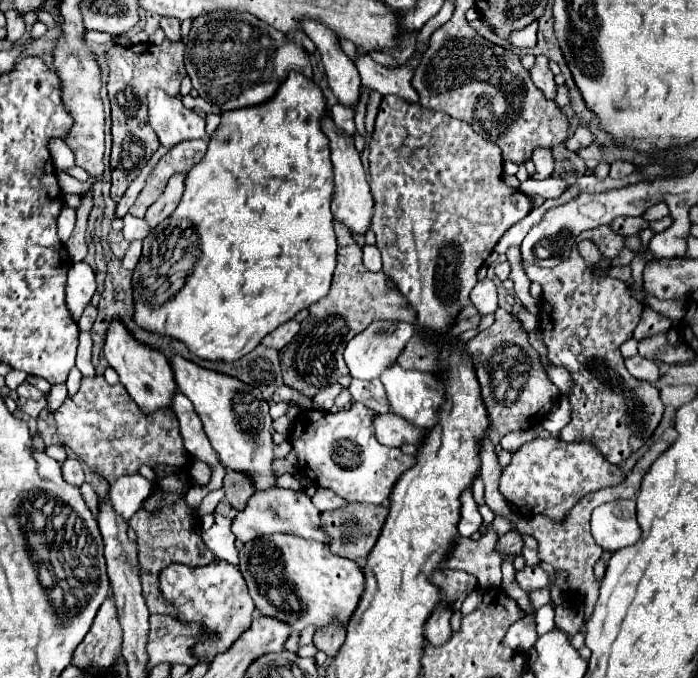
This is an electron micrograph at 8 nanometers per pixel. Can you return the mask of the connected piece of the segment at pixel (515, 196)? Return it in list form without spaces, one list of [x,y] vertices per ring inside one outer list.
[[[387,95],[383,97],[383,103],[379,107],[379,115],[375,121],[375,131],[371,135],[369,141],[369,173],[371,173],[371,195],[375,201],[375,215],[371,221],[371,229],[377,235],[377,247],[383,255],[383,273],[387,273],[393,283],[397,285],[397,289],[401,291],[401,295],[407,297],[409,305],[417,311],[417,323],[421,329],[425,329],[427,333],[433,335],[441,335],[447,333],[453,327],[453,321],[457,317],[457,313],[469,305],[469,293],[477,283],[477,269],[485,263],[485,259],[491,255],[491,251],[495,249],[497,241],[503,237],[503,233],[515,225],[517,221],[521,221],[529,211],[531,211],[531,201],[527,195],[523,195],[521,191],[515,191],[511,187],[507,187],[501,179],[503,173],[503,157],[501,157],[501,149],[495,143],[489,143],[487,139],[483,139],[481,135],[477,135],[469,123],[453,119],[441,111],[431,111],[421,107],[419,103],[411,105],[401,97],[395,95]]]

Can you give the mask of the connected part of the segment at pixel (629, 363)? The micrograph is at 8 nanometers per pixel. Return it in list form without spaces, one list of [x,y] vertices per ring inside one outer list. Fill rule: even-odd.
[[[635,355],[635,357],[629,357],[625,359],[625,367],[629,369],[629,373],[641,381],[649,381],[649,383],[655,383],[659,379],[659,367],[655,361],[651,359],[645,359],[641,355]]]

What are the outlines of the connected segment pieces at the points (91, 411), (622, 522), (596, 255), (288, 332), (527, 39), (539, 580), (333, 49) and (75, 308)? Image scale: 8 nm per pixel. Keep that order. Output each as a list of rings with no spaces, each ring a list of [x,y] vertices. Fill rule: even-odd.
[[[101,375],[83,377],[77,395],[65,399],[55,411],[55,421],[61,443],[111,483],[121,475],[137,473],[141,465],[171,465],[187,469],[191,461],[183,447],[179,421],[173,411],[157,411],[149,417],[141,415],[125,387],[121,387],[121,383],[109,385]]]
[[[621,499],[599,505],[591,517],[591,533],[597,545],[609,553],[637,543],[641,527],[635,519],[633,501]]]
[[[581,241],[577,247],[579,247],[581,255],[583,255],[589,263],[599,263],[599,261],[601,261],[601,253],[597,251],[597,247],[593,247],[593,243],[589,243],[589,241]]]
[[[291,319],[289,323],[277,327],[277,331],[273,331],[271,335],[267,335],[267,337],[263,339],[263,345],[281,351],[285,345],[291,343],[291,339],[297,335],[297,331],[299,331],[299,323],[297,323],[295,319]]]
[[[537,21],[531,23],[531,25],[527,25],[521,31],[515,31],[511,35],[511,43],[513,45],[529,45],[529,47],[537,45]]]
[[[525,567],[523,571],[517,573],[517,583],[525,591],[545,589],[545,587],[549,587],[549,573],[545,573],[541,567]]]
[[[301,19],[301,29],[317,45],[329,79],[329,87],[339,103],[355,107],[355,103],[359,101],[361,77],[355,63],[341,51],[337,35],[315,19]]]
[[[85,261],[73,263],[69,269],[69,279],[67,279],[67,307],[75,321],[79,321],[95,289],[97,289],[97,283],[95,283],[93,269]]]

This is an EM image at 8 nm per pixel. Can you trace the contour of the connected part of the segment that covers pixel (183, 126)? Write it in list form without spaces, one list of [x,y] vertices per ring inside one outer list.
[[[151,89],[147,95],[149,125],[157,133],[161,145],[173,147],[187,139],[205,137],[205,119],[183,107],[179,97],[171,97],[161,89]]]

